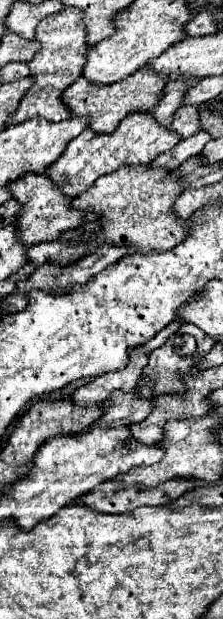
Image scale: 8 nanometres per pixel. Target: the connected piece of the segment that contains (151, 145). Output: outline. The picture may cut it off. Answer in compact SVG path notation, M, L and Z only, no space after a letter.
M132 113L120 121L112 135L96 135L90 133L90 129L82 131L44 171L44 175L48 175L64 195L76 197L86 191L86 187L92 187L98 177L114 173L122 165L150 165L160 153L170 151L178 141L180 137L172 129L162 129L162 125L158 125L150 113Z

